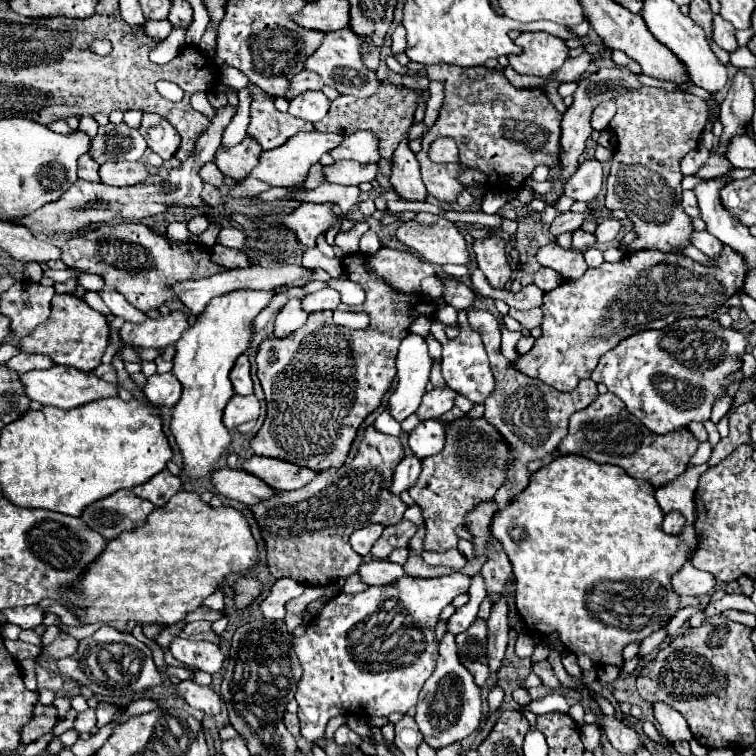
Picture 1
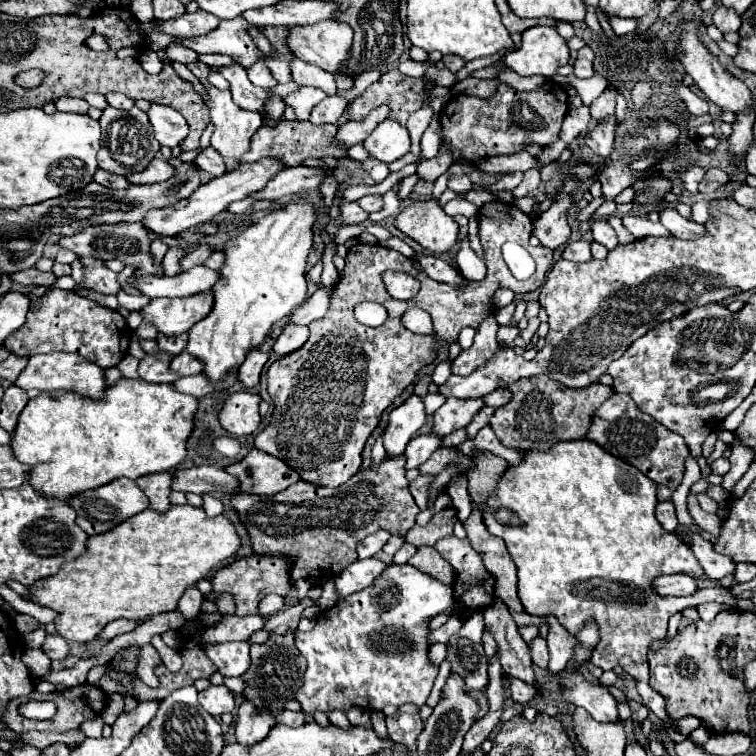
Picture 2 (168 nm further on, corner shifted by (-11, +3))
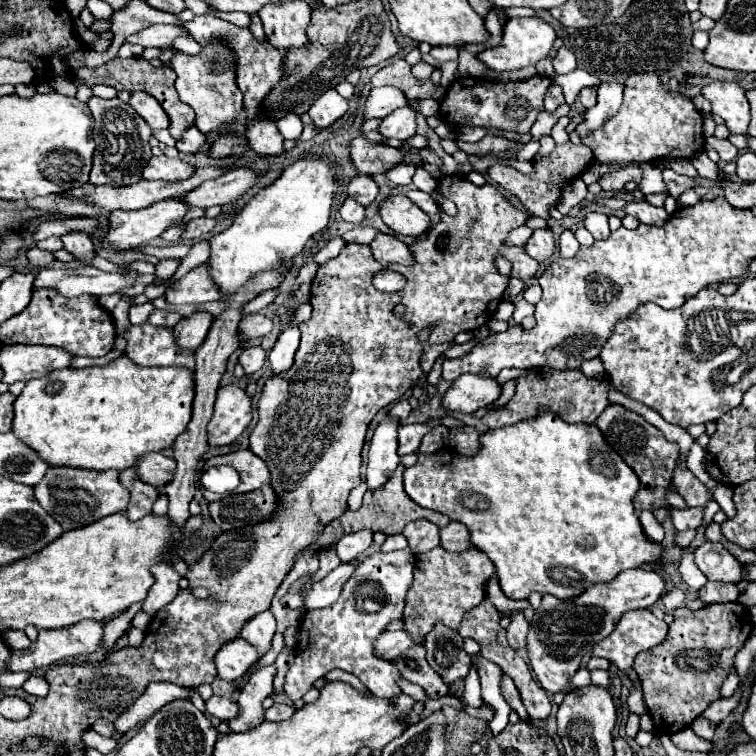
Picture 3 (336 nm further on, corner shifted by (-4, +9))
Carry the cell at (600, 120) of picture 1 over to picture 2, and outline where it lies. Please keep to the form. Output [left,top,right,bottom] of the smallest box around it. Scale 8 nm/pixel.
[589,91,615,121]

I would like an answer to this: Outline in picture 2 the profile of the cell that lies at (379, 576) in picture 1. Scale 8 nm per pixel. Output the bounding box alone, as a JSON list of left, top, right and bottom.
[335,557,387,599]

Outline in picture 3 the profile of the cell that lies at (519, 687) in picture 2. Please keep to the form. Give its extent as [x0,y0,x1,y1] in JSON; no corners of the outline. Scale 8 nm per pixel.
[472,655,512,735]

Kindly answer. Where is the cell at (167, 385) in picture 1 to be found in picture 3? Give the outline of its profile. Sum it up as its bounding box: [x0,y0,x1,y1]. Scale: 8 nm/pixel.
[174,313,212,351]

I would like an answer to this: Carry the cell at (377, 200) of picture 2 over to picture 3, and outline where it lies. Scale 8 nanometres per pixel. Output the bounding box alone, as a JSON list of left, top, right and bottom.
[348,175,378,207]

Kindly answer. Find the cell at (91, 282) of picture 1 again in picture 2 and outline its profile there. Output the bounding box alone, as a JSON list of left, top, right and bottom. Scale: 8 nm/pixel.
[117,265,142,295]

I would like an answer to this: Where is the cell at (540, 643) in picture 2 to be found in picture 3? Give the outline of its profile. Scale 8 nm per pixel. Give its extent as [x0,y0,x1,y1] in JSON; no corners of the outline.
[506,613,530,649]

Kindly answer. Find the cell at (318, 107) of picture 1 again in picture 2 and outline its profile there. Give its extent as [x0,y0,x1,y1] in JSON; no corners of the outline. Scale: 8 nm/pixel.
[311,97,347,125]

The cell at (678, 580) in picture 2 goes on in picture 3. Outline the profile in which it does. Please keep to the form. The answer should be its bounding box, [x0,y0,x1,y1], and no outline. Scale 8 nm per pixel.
[528,569,668,695]

